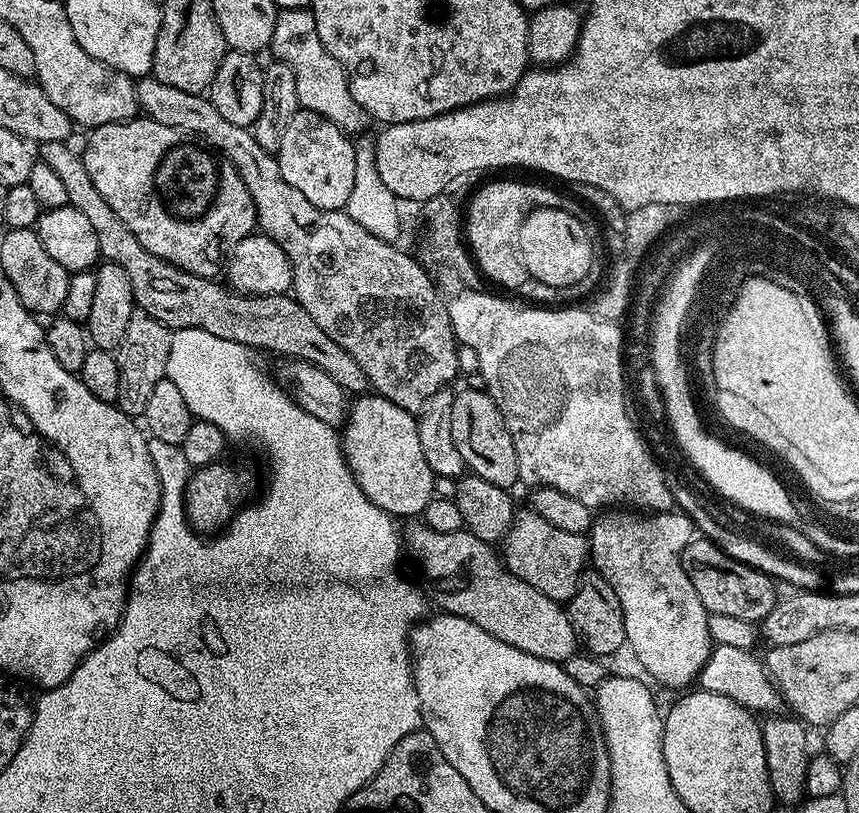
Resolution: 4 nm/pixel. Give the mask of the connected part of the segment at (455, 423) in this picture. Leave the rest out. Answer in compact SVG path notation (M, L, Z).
M468 388L460 390L460 393L457 391L452 397L450 426L454 434L454 446L458 446L458 454L462 454L469 473L505 490L511 489L511 484L520 480L518 458L514 454L510 430L506 430L506 422L487 391Z

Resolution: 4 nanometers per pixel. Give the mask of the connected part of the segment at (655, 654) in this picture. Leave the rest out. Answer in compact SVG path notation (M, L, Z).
M608 510L603 514L595 517L594 523L587 533L586 539L590 549L590 564L595 571L602 574L602 578L606 578L610 582L610 586L614 586L614 594L618 594L618 602L622 606L622 614L624 615L624 625L626 626L626 634L624 639L627 647L632 647L632 652L636 655L636 660L657 680L660 684L665 684L668 688L684 688L687 689L688 683L695 681L699 677L702 666L708 661L708 656L713 650L713 642L710 638L710 630L708 629L709 613L702 606L702 598L698 598L698 590L694 590L690 578L686 578L686 570L680 561L680 555L684 547L694 538L694 529L690 518L686 518L686 514L679 510L670 512L654 512L651 514L637 514L632 510Z

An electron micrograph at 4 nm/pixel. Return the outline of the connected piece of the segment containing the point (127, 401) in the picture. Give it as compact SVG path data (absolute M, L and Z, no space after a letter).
M136 309L126 326L125 337L114 350L118 362L119 390L116 406L123 413L133 418L141 417L146 408L151 391L166 374L166 362L169 360L171 329L158 322L152 315Z

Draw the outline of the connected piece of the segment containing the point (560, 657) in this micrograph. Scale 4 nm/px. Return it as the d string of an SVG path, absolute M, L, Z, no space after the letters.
M422 522L409 524L412 525L408 529L403 529L402 544L407 555L409 552L413 562L420 567L427 599L431 603L433 600L440 607L437 609L450 616L466 618L466 622L474 622L474 626L482 626L482 630L486 630L486 634L494 634L498 642L506 642L506 646L514 646L514 650L526 650L526 654L534 654L534 658L560 664L577 655L578 637L574 626L568 621L567 611L557 601L546 598L542 590L534 590L530 582L522 582L522 578L518 578L509 568L504 567L497 549L491 543L476 538L465 530L454 534L438 534Z

